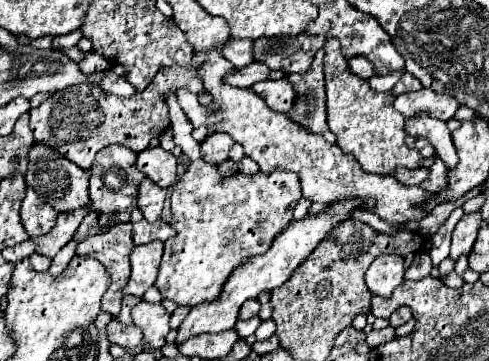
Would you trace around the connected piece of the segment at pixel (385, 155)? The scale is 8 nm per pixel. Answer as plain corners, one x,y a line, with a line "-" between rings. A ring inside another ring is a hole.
329,38
325,44
325,88
327,88
327,124
337,136
337,146
351,152
365,172
393,174
397,168
419,168
421,154
405,144
405,118
391,108
393,94
375,94
367,80
353,76
347,60
339,50
339,40

